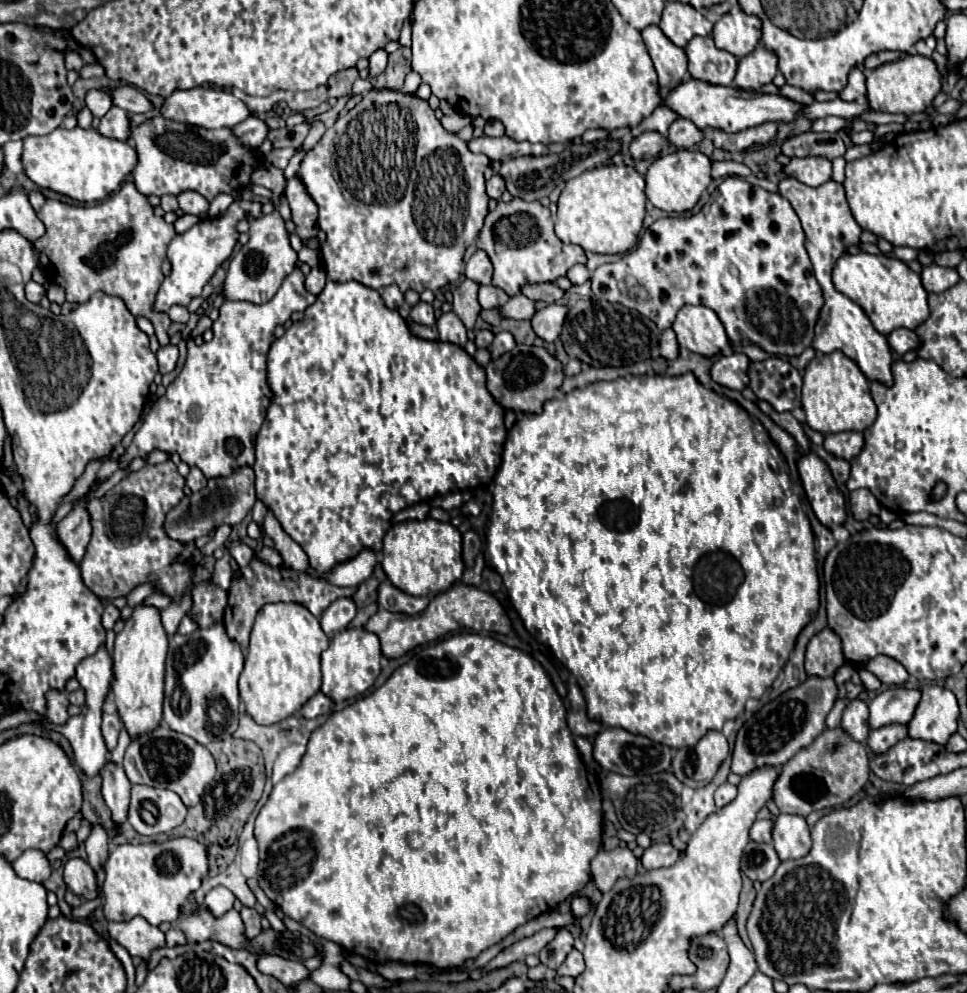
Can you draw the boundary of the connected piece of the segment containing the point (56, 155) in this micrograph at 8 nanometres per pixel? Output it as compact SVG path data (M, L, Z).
M59 126L47 136L25 138L21 162L25 174L39 188L49 188L77 202L93 204L105 200L111 192L115 192L121 186L125 176L133 172L137 164L137 154L127 142L105 138L93 128L67 130Z

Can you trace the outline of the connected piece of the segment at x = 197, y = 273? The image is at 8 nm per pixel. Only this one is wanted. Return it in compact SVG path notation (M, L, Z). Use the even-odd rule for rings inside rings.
M233 202L223 218L211 218L207 222L199 222L185 234L179 234L173 238L173 242L169 244L169 250L167 250L167 258L169 258L173 270L161 284L161 290L159 290L155 306L153 306L155 312L167 312L175 304L187 306L195 296L201 296L203 286L211 280L215 270L233 254L233 248L239 238L235 224L239 220L243 220L247 214L259 218L261 206L255 202Z

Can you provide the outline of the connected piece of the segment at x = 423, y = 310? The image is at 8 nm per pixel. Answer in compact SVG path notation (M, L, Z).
M419 302L417 306L411 308L411 318L413 318L413 322L423 324L423 326L433 326L437 322L435 312L433 312L433 306L431 304L425 304L425 302Z

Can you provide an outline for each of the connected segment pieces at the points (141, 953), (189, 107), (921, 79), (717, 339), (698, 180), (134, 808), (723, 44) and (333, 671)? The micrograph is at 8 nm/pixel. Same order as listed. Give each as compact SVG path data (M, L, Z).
M133 918L129 922L109 922L107 928L113 940L117 940L131 956L139 956L143 960L147 960L155 948L165 946L165 934L157 926L145 922L145 918Z
M193 88L193 90L173 92L169 98L165 98L165 104L161 106L161 114L165 118L203 126L203 128L223 128L223 126L233 128L239 122L247 120L251 116L251 110L245 106L245 102L235 98L231 92L223 92L217 88Z
M907 54L905 58L869 70L865 76L867 76L867 100L869 106L877 112L889 112L889 114L923 112L941 92L941 74L935 62L921 54Z
M683 306L673 322L679 348L713 358L725 346L729 338L717 314L707 306Z
M675 150L667 156L659 156L645 174L647 198L655 208L661 208L665 212L687 212L699 202L705 186L711 184L709 172L711 172L711 160L701 152Z
M133 786L129 804L129 824L141 836L167 834L187 816L181 798L171 790L153 790L151 786Z
M743 10L727 12L715 22L711 32L715 46L731 52L737 58L751 54L761 40L761 20Z
M345 628L331 638L329 648L321 654L321 672L323 672L323 686L321 692L333 702L345 702L349 698L363 695L377 680L381 672L381 644L377 634L365 628Z

